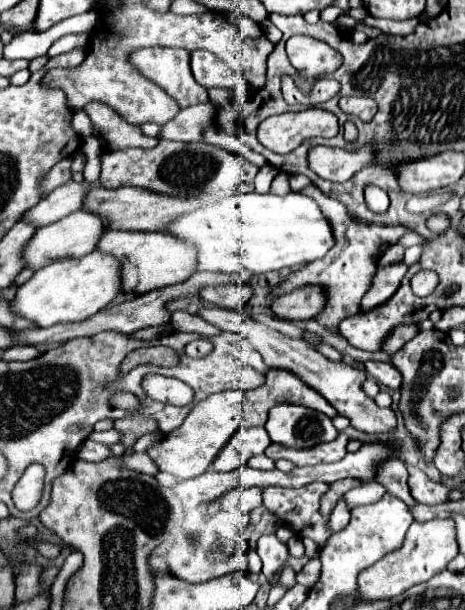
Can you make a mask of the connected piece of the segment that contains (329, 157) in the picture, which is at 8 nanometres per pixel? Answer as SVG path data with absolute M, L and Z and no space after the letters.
M317 146L309 154L311 170L331 182L347 182L357 170L367 166L369 160L371 160L371 148L345 152L341 148Z

